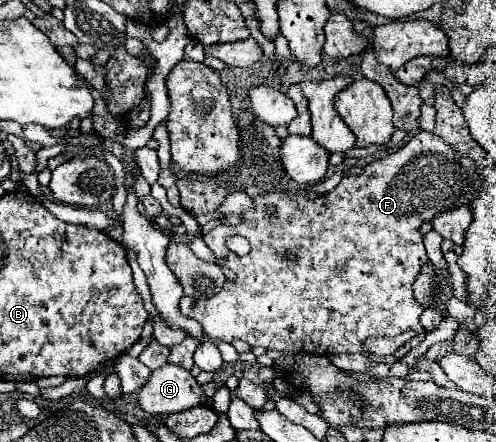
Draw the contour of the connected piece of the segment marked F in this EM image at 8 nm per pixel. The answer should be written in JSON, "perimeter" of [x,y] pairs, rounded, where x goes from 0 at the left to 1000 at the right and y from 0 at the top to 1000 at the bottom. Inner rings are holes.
{"perimeter":[[[750,102],[738,106],[734,115],[734,138],[730,138],[730,170],[762,192],[774,197],[786,233],[790,233],[790,247],[794,247],[794,265],[790,265],[790,283],[794,292],[815,292],[819,301],[839,301],[810,337],[802,337],[798,346],[782,351],[778,360],[766,360],[766,364],[754,364],[746,373],[734,378],[734,387],[718,400],[694,400],[677,428],[669,428],[665,437],[657,441],[645,441],[637,450],[621,450],[613,428],[577,428],[577,432],[536,432],[532,441],[516,441],[508,446],[508,459],[512,468],[500,473],[500,477],[488,477],[488,505],[484,509],[464,509],[464,514],[431,514],[423,527],[411,527],[407,541],[415,545],[419,559],[427,559],[427,568],[435,572],[440,590],[448,604],[460,604],[476,618],[476,636],[456,636],[448,658],[423,676],[411,676],[411,681],[391,681],[383,672],[367,672],[363,676],[363,708],[371,717],[383,717],[383,722],[395,722],[411,753],[431,767],[431,771],[452,771],[452,776],[468,776],[472,767],[488,767],[496,776],[504,776],[508,785],[536,785],[536,790],[556,790],[556,794],[573,794],[573,799],[621,799],[621,803],[685,803],[685,799],[734,799],[734,785],[730,776],[742,767],[742,762],[794,762],[794,758],[806,758],[815,753],[819,744],[835,744],[843,749],[843,762],[835,762],[835,771],[819,776],[815,785],[806,785],[798,799],[790,803],[778,803],[778,808],[758,808],[750,803],[750,817],[762,817],[762,821],[794,821],[802,817],[802,808],[819,803],[831,785],[839,785],[851,767],[855,767],[855,740],[847,735],[847,713],[851,713],[851,690],[839,686],[835,667],[831,667],[831,640],[835,631],[843,627],[843,618],[851,613],[855,595],[863,590],[863,577],[859,577],[859,563],[855,563],[855,532],[847,527],[847,514],[859,505],[859,500],[871,500],[879,482],[891,482],[891,477],[903,477],[903,473],[915,473],[915,468],[927,468],[927,464],[944,464],[956,455],[956,446],[968,437],[968,405],[960,396],[960,373],[952,360],[935,355],[935,351],[923,351],[911,333],[903,333],[899,324],[891,324],[891,314],[883,314],[875,301],[863,301],[863,296],[847,296],[847,283],[843,283],[843,265],[847,265],[847,238],[851,238],[851,224],[843,215],[843,197],[839,192],[810,192],[782,152],[774,152],[770,143],[762,143],[754,133],[754,115],[750,115]],[[536,464],[552,464],[556,468],[556,486],[552,491],[540,491],[536,486]],[[464,532],[488,532],[504,545],[504,572],[496,581],[480,581],[472,577],[468,568],[456,563],[452,554],[452,541],[464,536]],[[560,568],[589,568],[597,577],[597,590],[560,590]]]}

